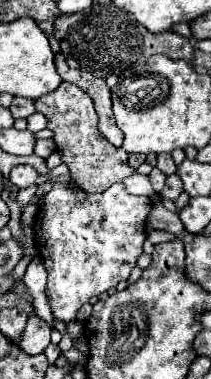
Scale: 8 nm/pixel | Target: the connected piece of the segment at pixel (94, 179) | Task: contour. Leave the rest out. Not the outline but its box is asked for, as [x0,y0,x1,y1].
[35,83,133,193]

